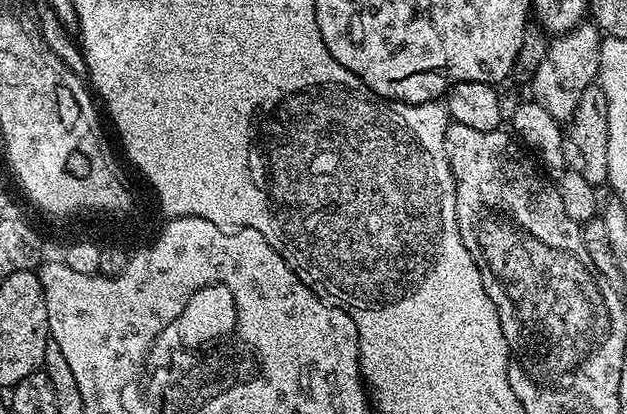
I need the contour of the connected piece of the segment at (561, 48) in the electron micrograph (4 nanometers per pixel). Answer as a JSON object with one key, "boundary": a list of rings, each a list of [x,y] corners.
{"boundary":[[[581,23],[568,33],[553,36],[548,42],[548,50],[542,63],[532,75],[530,86],[531,96],[555,121],[571,122],[574,111],[586,91],[600,75],[600,42],[602,34],[595,24]]]}

